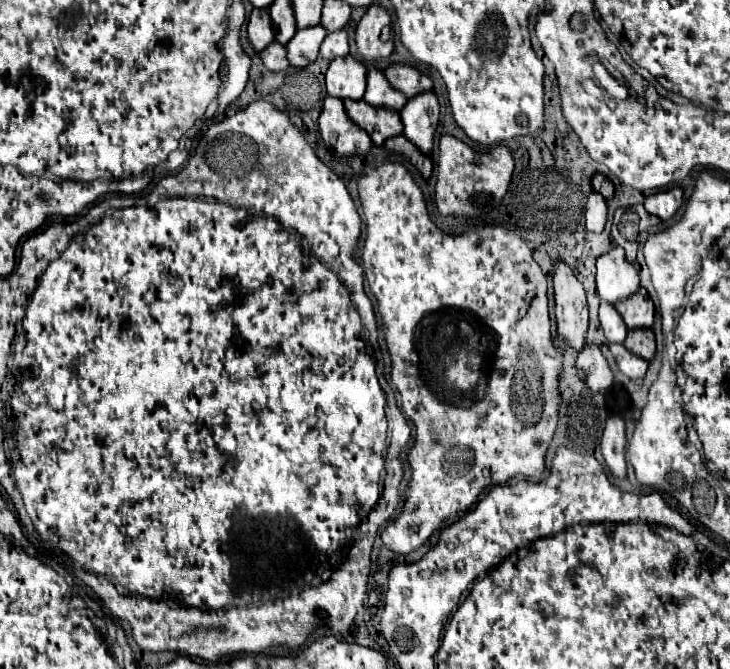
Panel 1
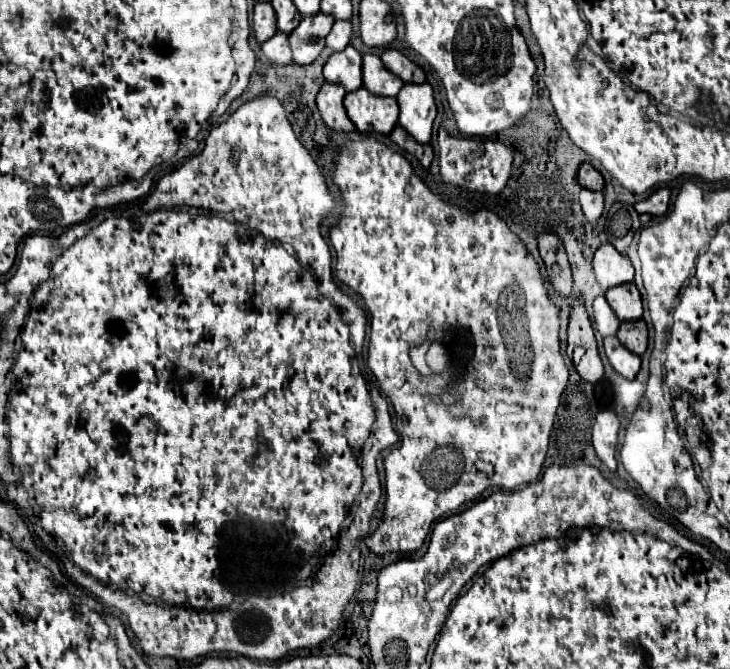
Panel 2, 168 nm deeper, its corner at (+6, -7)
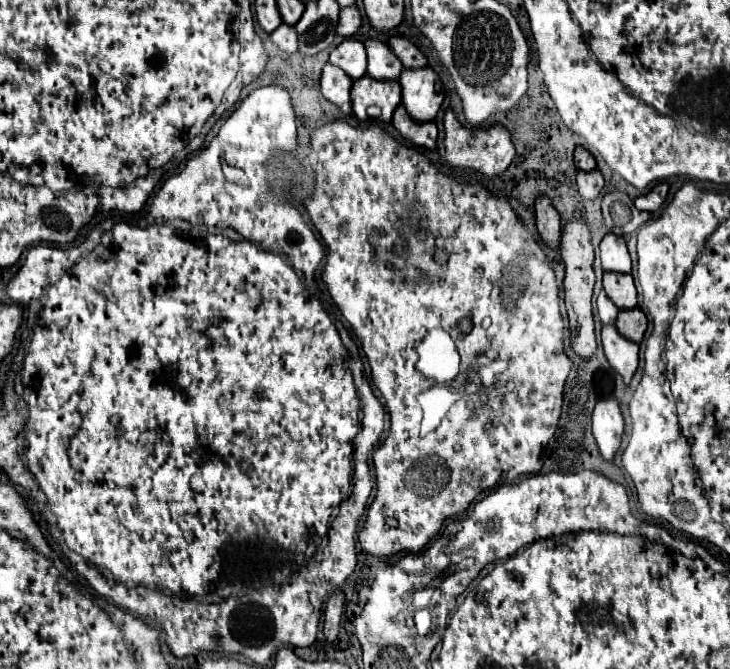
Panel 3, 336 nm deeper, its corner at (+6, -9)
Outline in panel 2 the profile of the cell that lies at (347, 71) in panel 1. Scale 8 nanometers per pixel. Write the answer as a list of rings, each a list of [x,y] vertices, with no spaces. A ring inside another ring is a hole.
[[[347,45],[343,51],[333,53],[325,67],[323,77],[331,83],[341,83],[347,91],[355,91],[361,87],[361,53]]]

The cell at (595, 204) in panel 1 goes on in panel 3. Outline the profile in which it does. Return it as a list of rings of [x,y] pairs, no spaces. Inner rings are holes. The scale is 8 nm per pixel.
[[[599,171],[577,173],[577,187],[579,187],[579,195],[585,201],[595,201],[601,195],[601,189],[603,189],[603,175]]]

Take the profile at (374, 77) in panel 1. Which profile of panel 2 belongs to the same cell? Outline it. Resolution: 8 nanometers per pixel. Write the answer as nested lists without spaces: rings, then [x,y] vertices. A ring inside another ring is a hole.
[[[367,53],[363,55],[363,87],[375,95],[395,97],[403,87],[403,81],[395,79],[395,75],[383,67],[383,61],[377,55]]]

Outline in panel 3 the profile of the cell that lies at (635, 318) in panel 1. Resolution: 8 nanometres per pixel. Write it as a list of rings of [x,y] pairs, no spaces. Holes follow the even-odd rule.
[[[605,273],[603,275],[603,289],[607,297],[619,309],[635,309],[637,307],[637,289],[631,275],[621,273]]]

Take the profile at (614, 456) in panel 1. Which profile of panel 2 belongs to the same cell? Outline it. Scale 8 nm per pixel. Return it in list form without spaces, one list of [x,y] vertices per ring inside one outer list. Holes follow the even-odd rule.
[[[599,411],[593,425],[593,447],[599,459],[611,469],[617,469],[615,461],[615,447],[617,447],[617,433],[619,433],[619,419],[615,411]]]

